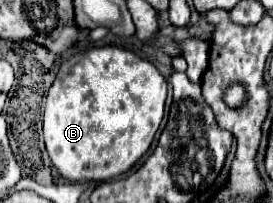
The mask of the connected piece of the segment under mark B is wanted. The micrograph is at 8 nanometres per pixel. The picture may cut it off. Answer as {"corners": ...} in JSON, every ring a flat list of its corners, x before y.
{"corners":[[105,45,75,53,60,65,44,105,44,141,54,167,68,181,106,181,124,175,150,149,164,117,164,101,166,79,132,51]]}

